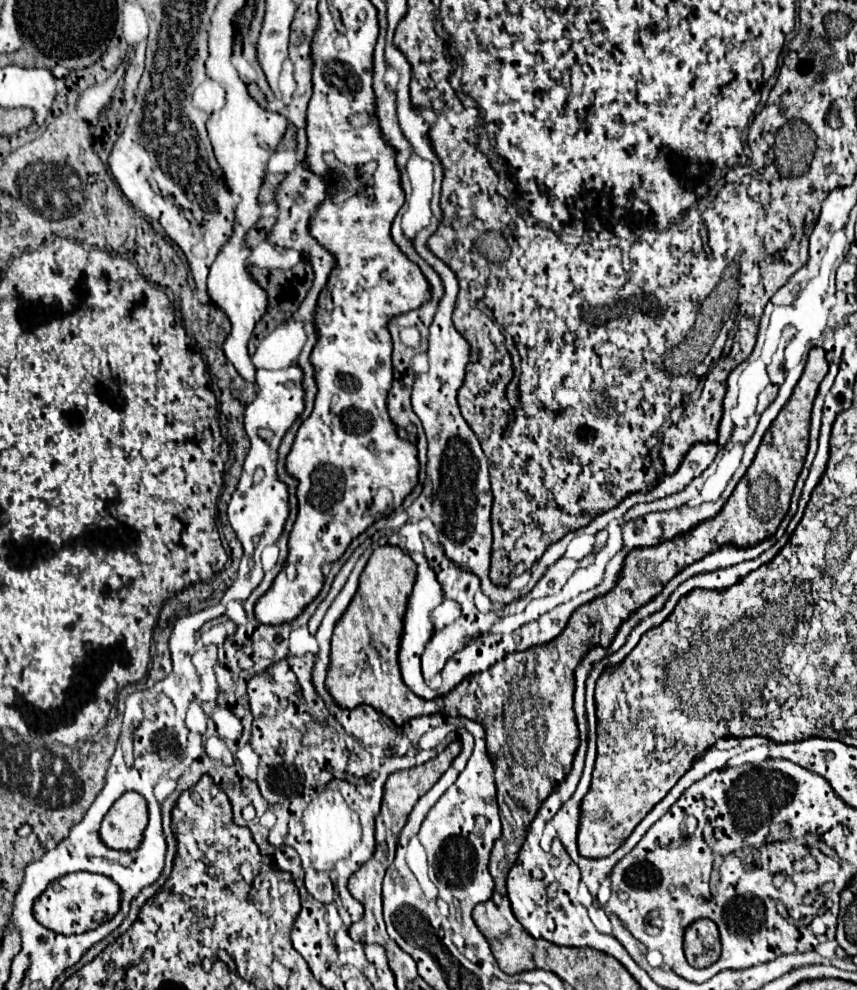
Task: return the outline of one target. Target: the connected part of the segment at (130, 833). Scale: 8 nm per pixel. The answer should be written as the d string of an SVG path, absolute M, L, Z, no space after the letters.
M126 792L106 812L100 826L100 840L114 850L136 850L146 824L146 800L138 792Z

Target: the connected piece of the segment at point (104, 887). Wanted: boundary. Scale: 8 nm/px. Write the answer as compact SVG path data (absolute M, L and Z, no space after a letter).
M74 872L54 880L36 898L34 904L36 920L42 926L66 936L88 932L100 926L102 922L110 920L118 910L120 910L120 888L108 876L92 874L92 872Z

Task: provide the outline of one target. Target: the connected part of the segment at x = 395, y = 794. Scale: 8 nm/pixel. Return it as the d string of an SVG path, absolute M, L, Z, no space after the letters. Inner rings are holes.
M454 740L440 756L428 760L426 764L414 766L414 768L410 768L410 770L398 770L398 772L394 772L394 774L388 776L386 786L384 786L384 798L382 798L382 812L380 812L380 814L382 814L382 818L384 818L384 826L388 826L388 830L392 830L392 836L398 836L398 830L406 824L408 814L412 812L416 800L418 800L424 792L428 792L428 788L432 788L432 784L436 784L436 780L446 772L448 764L452 764L452 760L460 754L460 748L462 748L460 742ZM442 756L448 758L448 760L442 760Z

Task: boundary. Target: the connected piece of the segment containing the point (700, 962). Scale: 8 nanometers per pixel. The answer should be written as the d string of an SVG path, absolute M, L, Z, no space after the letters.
M696 920L684 932L686 960L694 968L706 968L720 958L720 936L712 920Z

